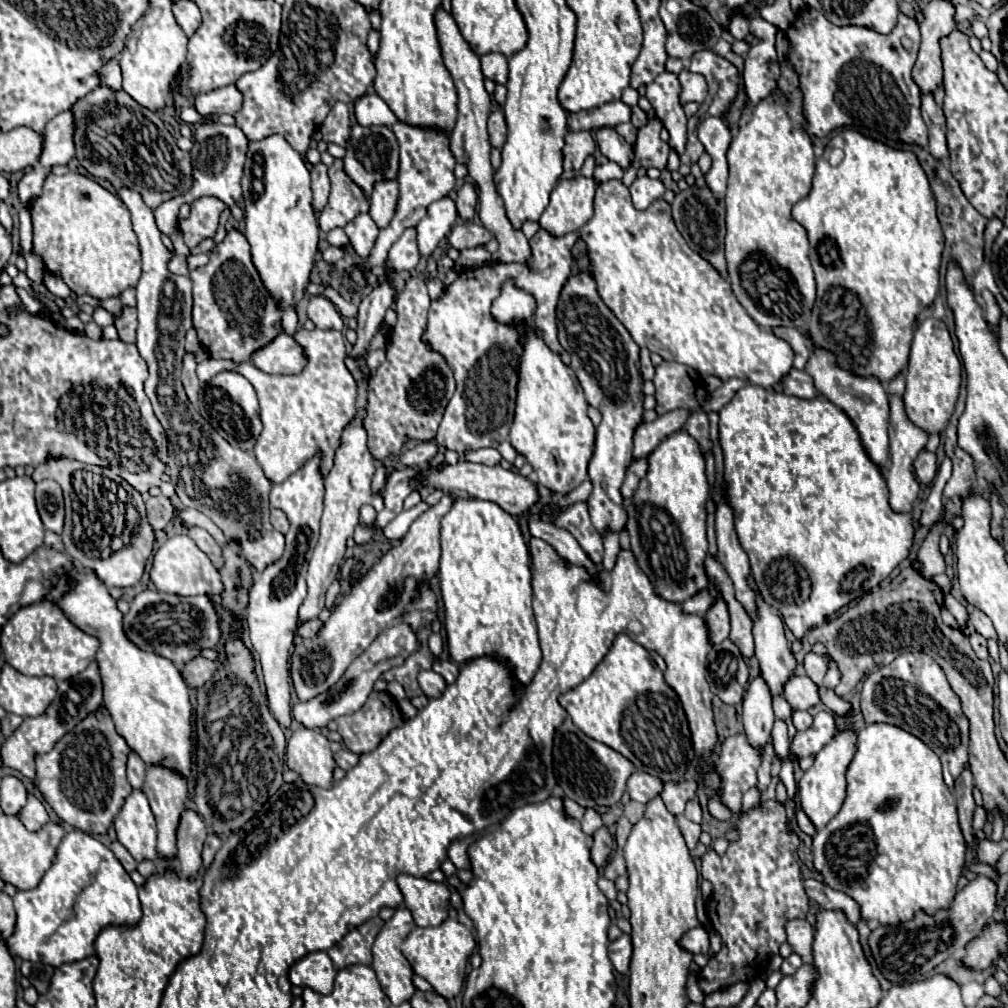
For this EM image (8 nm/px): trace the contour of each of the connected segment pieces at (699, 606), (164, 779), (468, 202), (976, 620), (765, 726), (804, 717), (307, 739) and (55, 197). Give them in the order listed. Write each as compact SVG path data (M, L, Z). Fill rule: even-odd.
M700 592L700 594L696 594L694 598L682 602L680 606L682 606L682 612L684 612L684 614L702 614L702 612L708 608L708 602L710 602L708 592Z
M148 766L144 794L158 822L158 856L170 860L176 854L176 828L180 814L186 810L188 784L180 774L168 768Z
M464 184L460 186L458 190L458 196L456 196L456 206L458 206L458 216L462 220L472 220L474 214L476 214L476 202L478 202L478 196L476 196L476 190L472 184Z
M976 608L970 610L968 620L966 620L966 626L962 628L962 632L964 632L966 636L978 632L978 634L982 634L984 638L996 638L996 632L994 632L994 626L992 626L990 618L988 618L984 612L976 610Z
M760 676L748 684L744 696L742 724L750 746L762 750L772 734L774 712L772 712L772 696Z
M794 712L792 714L792 720L794 720L794 726L796 730L808 730L812 726L812 716L808 712Z
M318 730L292 732L286 746L286 764L306 784L330 788L334 776L334 754L328 738Z
M50 174L44 182L42 196L32 206L32 228L34 228L34 254L40 256L46 270L58 274L72 292L78 296L94 296L98 300L106 300L112 296L120 296L122 290L136 286L140 278L140 250L138 238L132 230L130 212L120 198L110 194L106 188L96 184L92 178L82 174Z

